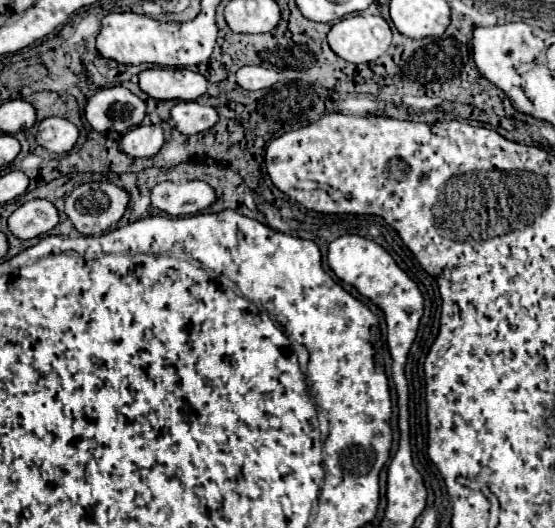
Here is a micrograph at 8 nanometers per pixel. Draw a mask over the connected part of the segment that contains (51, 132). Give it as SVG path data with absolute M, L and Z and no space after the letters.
M48 117L38 123L36 141L52 153L58 155L68 153L74 147L78 137L80 137L78 127L64 117Z

